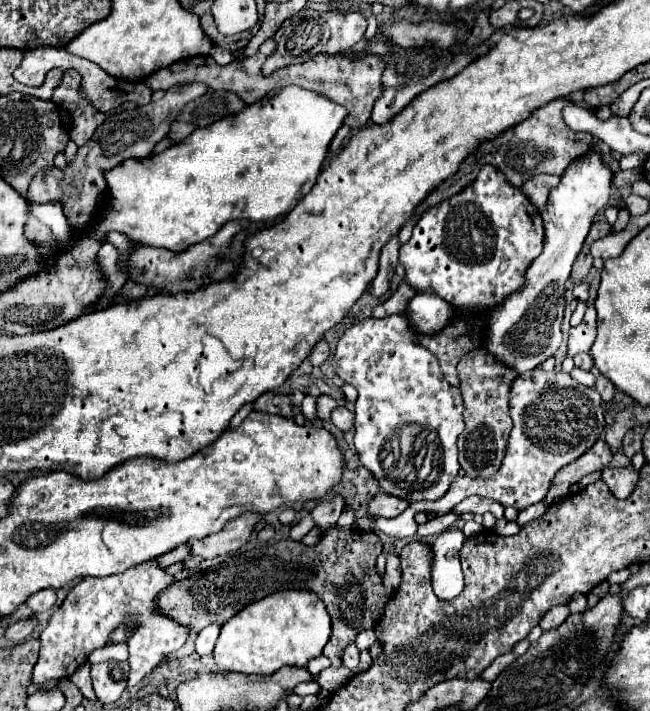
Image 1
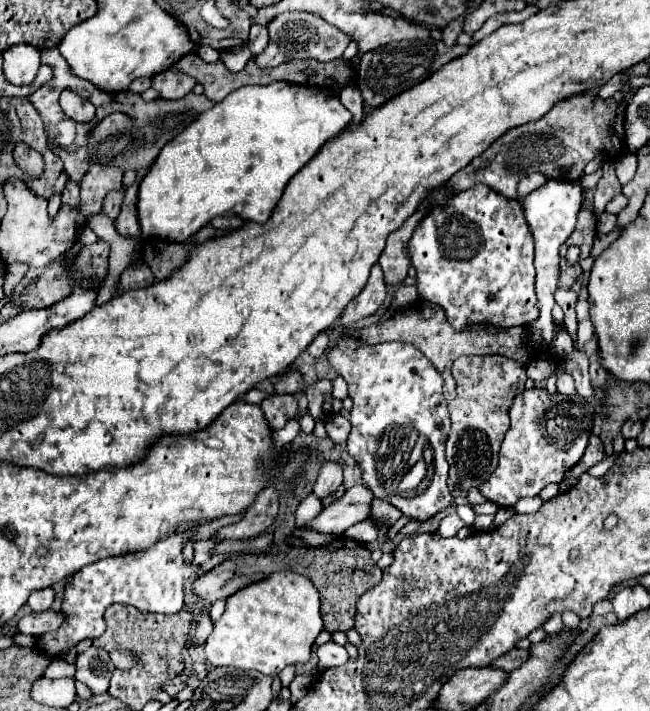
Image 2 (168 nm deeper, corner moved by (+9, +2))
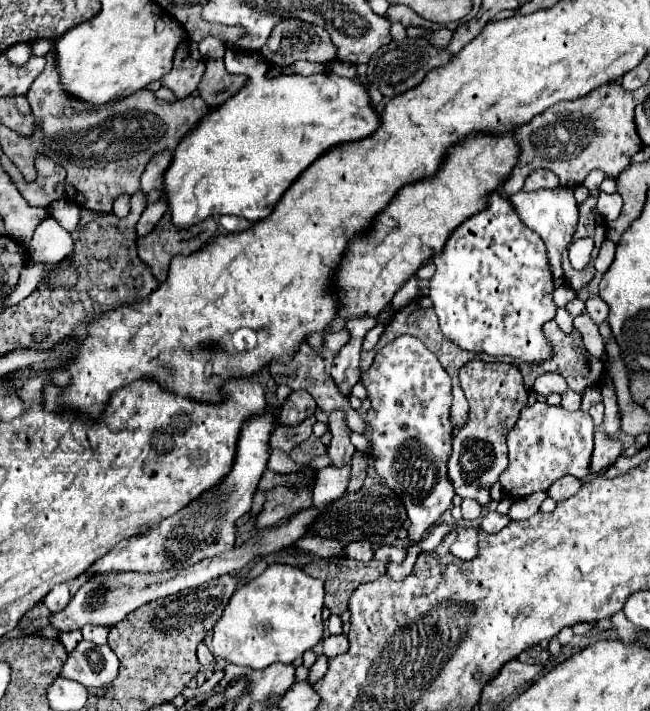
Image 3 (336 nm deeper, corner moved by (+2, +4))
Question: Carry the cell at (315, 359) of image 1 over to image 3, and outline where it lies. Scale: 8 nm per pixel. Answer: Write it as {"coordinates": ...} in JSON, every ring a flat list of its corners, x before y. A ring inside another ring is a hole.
{"coordinates":[[347,329,325,335,325,347,331,349,331,351,339,351,347,341,349,341,349,331]]}

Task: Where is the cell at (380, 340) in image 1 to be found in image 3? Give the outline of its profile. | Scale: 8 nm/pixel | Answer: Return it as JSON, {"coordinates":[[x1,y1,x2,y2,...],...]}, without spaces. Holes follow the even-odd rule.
{"coordinates":[[401,335,395,341,387,343,383,349,377,351,375,361,369,371,361,373,361,383,369,391,371,409,367,411,367,425,371,431,371,447,375,457,375,469,377,475,385,479,389,489,393,489,397,495,401,495,407,515,411,519,409,531,409,545,385,545,375,549,375,559,381,563,401,563,407,555,407,549,415,543,419,543,425,535,425,531,453,505,453,485,447,479,447,461,451,455,451,441,453,441,453,425,449,421,451,411,451,377,441,367,439,359,413,335]]}

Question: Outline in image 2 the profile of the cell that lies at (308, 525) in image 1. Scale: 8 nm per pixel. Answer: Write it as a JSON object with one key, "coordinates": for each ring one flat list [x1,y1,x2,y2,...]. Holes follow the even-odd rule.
{"coordinates":[[310,493,310,495,298,505,298,509,296,509,296,527,302,527,302,525,306,525,308,521,312,521,314,517,318,517,322,509,324,509,324,505,320,503,320,499]]}

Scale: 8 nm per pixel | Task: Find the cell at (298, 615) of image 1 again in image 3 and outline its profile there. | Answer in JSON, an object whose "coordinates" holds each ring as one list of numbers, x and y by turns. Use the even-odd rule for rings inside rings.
{"coordinates":[[269,565,259,577,237,589,221,619,213,627,211,651,215,657,265,669,271,663,293,663,323,639,323,581,291,565]]}

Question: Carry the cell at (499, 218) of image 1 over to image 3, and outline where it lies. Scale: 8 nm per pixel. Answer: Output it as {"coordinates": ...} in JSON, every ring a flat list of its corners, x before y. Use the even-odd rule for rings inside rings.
{"coordinates":[[491,193,489,207,453,231,433,263,437,273,429,281,429,297,449,341,465,351,515,357,527,363,543,363,553,357,553,347,543,335,543,325,557,311,545,245,519,221,501,193]]}

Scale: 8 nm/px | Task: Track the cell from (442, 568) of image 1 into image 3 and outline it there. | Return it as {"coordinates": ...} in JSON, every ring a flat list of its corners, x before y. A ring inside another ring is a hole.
{"coordinates":[[463,499,461,509,463,509,463,519,465,519,465,521,475,521,475,519,481,515,481,509,483,509,483,507,477,505,477,501]]}

